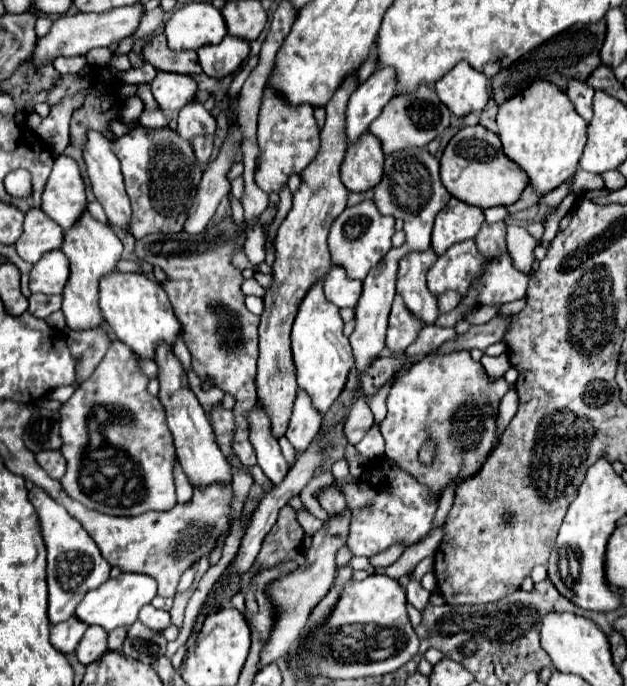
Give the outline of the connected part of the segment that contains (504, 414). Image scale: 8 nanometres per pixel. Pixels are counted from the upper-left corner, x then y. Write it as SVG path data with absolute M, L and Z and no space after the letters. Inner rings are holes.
M511 389L511 391L501 399L501 403L499 403L499 415L497 415L497 439L495 439L493 447L497 447L497 443L499 443L499 439L501 439L503 431L505 431L505 427L507 427L507 423L509 423L509 419L511 419L515 413L517 413L517 393L515 393L515 389Z

